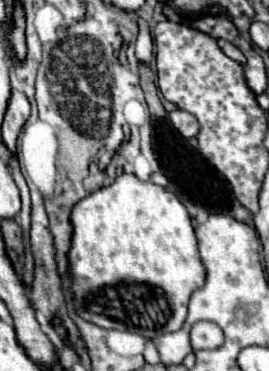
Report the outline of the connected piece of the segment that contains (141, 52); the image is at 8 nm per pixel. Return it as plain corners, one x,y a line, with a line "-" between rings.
138,17
138,41
136,41
136,57
142,63
150,63
152,59
152,37
148,31
148,21

